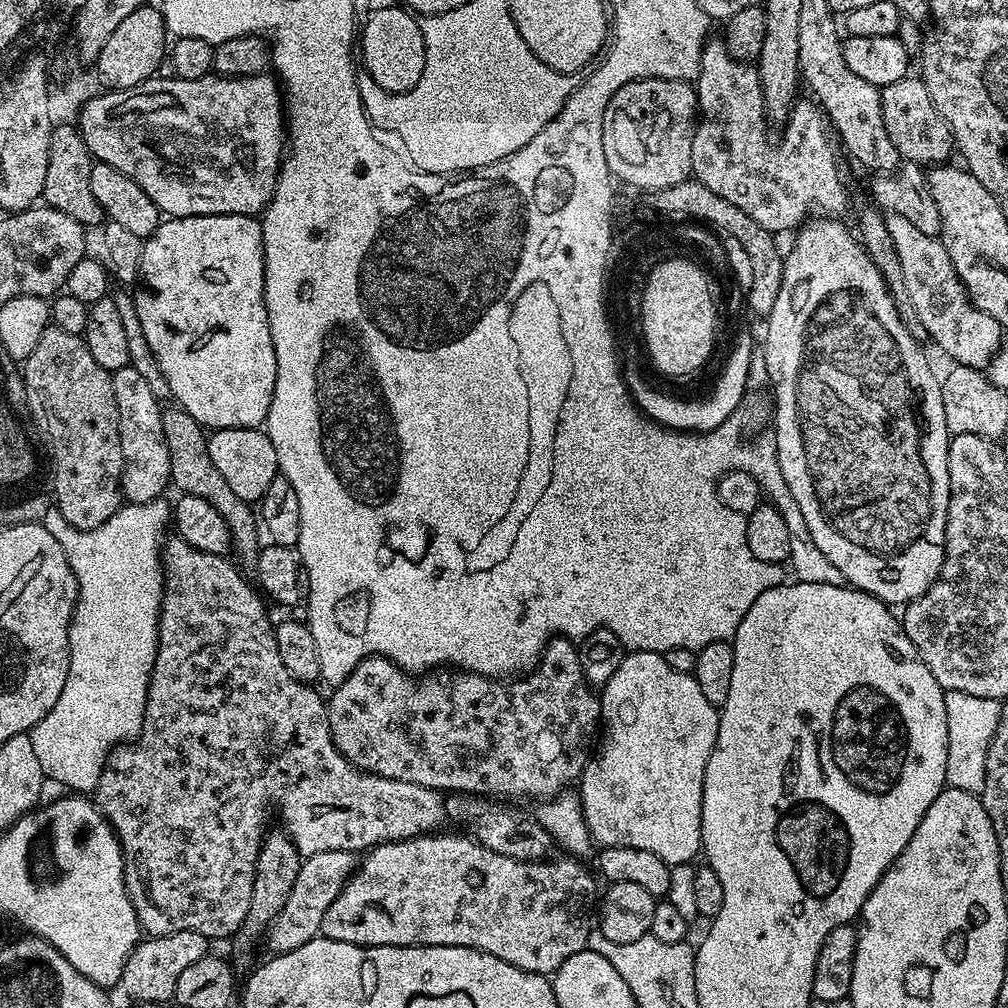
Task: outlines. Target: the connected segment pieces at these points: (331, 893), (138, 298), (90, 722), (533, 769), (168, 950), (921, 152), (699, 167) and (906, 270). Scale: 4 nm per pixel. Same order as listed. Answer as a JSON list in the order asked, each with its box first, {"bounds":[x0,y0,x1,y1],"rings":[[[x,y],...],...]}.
[{"bounds":[266,850,357,954],"rings":[[[326,850],[322,854],[307,857],[300,865],[298,878],[286,898],[286,906],[268,925],[266,939],[268,939],[269,953],[279,954],[298,950],[298,946],[315,940],[320,935],[322,918],[330,902],[338,898],[344,883],[355,873],[357,867],[357,857],[353,853],[342,850]]]},{"bounds":[134,216,276,430],"rings":[[[178,216],[165,219],[154,230],[154,234],[144,240],[140,274],[134,288],[134,303],[138,322],[142,322],[142,334],[146,338],[146,342],[150,342],[150,350],[154,350],[154,358],[158,358],[158,366],[162,370],[162,374],[166,374],[166,382],[170,382],[172,400],[179,407],[185,408],[199,424],[203,424],[208,430],[260,428],[267,421],[270,402],[274,398],[276,355],[274,354],[274,342],[270,338],[270,322],[264,301],[264,243],[262,242],[262,226],[257,217]]]},{"bounds":[30,498,170,794],"rings":[[[161,498],[145,504],[125,503],[110,519],[102,522],[102,526],[98,526],[94,530],[78,530],[74,526],[70,526],[70,522],[66,522],[66,518],[62,518],[62,514],[55,506],[46,510],[42,521],[44,528],[50,530],[50,534],[54,534],[54,538],[58,538],[58,546],[62,546],[62,550],[66,554],[66,562],[70,562],[70,570],[74,570],[74,578],[78,582],[80,593],[76,599],[76,609],[72,615],[72,625],[68,635],[70,674],[66,674],[66,686],[62,686],[62,694],[58,694],[58,702],[54,702],[54,710],[50,710],[50,714],[46,714],[46,718],[42,718],[32,727],[30,735],[34,742],[34,754],[38,757],[39,764],[42,765],[45,777],[51,783],[53,780],[54,783],[61,784],[64,790],[71,790],[76,794],[91,793],[102,774],[104,763],[112,755],[113,748],[119,748],[120,745],[135,740],[142,730],[144,711],[148,701],[148,680],[152,676],[152,667],[158,646],[160,603],[164,597],[164,565],[162,563],[162,539],[160,540],[160,535],[164,532],[164,523],[167,525],[170,520],[170,504],[169,501],[168,504],[166,501],[167,499]]]},{"bounds":[327,635,600,802],"rings":[[[557,635],[548,641],[540,663],[523,678],[489,678],[476,672],[463,670],[449,671],[449,676],[432,676],[436,674],[412,675],[397,666],[384,656],[368,656],[353,672],[331,689],[332,697],[327,697],[328,721],[332,731],[332,740],[337,750],[347,758],[355,768],[373,776],[385,776],[402,782],[414,782],[418,786],[435,788],[444,794],[475,794],[480,798],[508,798],[504,796],[533,796],[536,802],[543,802],[559,796],[569,786],[579,781],[584,767],[590,759],[594,741],[598,736],[600,719],[600,698],[594,691],[593,685],[582,674],[580,653],[577,645],[567,636]]]},{"bounds":[119,930,210,1005],"rings":[[[190,930],[141,939],[135,950],[124,959],[119,987],[124,988],[125,994],[141,1005],[146,1002],[167,1005],[167,1000],[171,1001],[174,997],[174,986],[178,986],[182,970],[186,970],[186,966],[191,966],[193,962],[198,962],[198,958],[209,955],[208,944],[210,944],[209,937]]]},{"bounds":[880,74,954,166],"rings":[[[909,74],[898,78],[898,82],[890,82],[880,89],[880,96],[882,119],[886,126],[886,133],[888,133],[890,142],[893,143],[895,150],[900,155],[901,161],[921,166],[935,166],[953,159],[954,141],[950,126],[938,114],[938,110],[930,98],[930,90],[926,90],[924,81],[920,79],[919,75]]]},{"bounds":[692,38,850,234],"rings":[[[712,38],[705,43],[700,74],[694,81],[694,87],[698,119],[692,147],[692,176],[700,180],[702,186],[710,186],[714,194],[726,198],[726,202],[734,202],[738,210],[746,210],[758,226],[773,234],[799,229],[815,213],[812,212],[815,208],[820,211],[817,213],[828,218],[836,218],[844,214],[840,212],[849,211],[850,192],[844,189],[840,156],[836,153],[838,144],[830,131],[830,121],[818,103],[811,99],[797,99],[792,105],[788,123],[783,125],[780,141],[771,144],[768,141],[764,99],[760,93],[760,76],[751,63],[734,60],[720,38]]]},{"bounds":[887,215,1002,369],"rings":[[[889,215],[887,221],[890,238],[894,238],[894,247],[898,250],[898,262],[902,262],[902,278],[906,278],[910,302],[914,302],[914,310],[918,310],[918,318],[922,321],[922,326],[926,326],[931,343],[936,343],[949,356],[949,361],[971,368],[987,369],[994,354],[1000,349],[1002,325],[990,318],[990,314],[974,307],[969,300],[968,293],[964,291],[964,284],[954,270],[954,262],[950,262],[950,254],[946,254],[943,240],[930,234],[922,234],[922,230],[918,230],[918,226],[911,222],[906,222],[906,218]]]}]

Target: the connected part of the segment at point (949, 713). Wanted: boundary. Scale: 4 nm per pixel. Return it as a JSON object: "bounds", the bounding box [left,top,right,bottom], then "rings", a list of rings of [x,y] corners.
{"bounds":[945,692,1001,794],"rings":[[[945,692],[946,734],[948,757],[946,758],[945,785],[958,790],[980,794],[986,782],[986,758],[991,739],[998,729],[1001,701],[990,698],[974,698],[974,694]]]}

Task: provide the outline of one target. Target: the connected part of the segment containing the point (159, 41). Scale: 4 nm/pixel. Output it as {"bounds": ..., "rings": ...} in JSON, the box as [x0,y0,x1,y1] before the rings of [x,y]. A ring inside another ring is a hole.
{"bounds":[94,6,166,92],"rings":[[[142,6],[129,14],[110,34],[106,46],[98,54],[94,71],[100,79],[100,87],[104,90],[121,92],[130,86],[138,86],[143,80],[153,79],[160,71],[160,63],[166,59],[166,29],[164,27],[164,13],[159,7]]]}

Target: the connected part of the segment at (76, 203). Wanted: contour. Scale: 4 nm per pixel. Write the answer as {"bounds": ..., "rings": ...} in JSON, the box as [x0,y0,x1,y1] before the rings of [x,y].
{"bounds":[43,125,105,230],"rings":[[[58,125],[50,134],[50,162],[46,162],[46,186],[43,203],[50,208],[57,208],[62,214],[70,214],[74,222],[83,224],[85,229],[96,230],[105,223],[104,208],[98,206],[98,198],[94,198],[90,190],[90,170],[94,157],[89,152],[86,142],[80,137],[79,127]]]}

